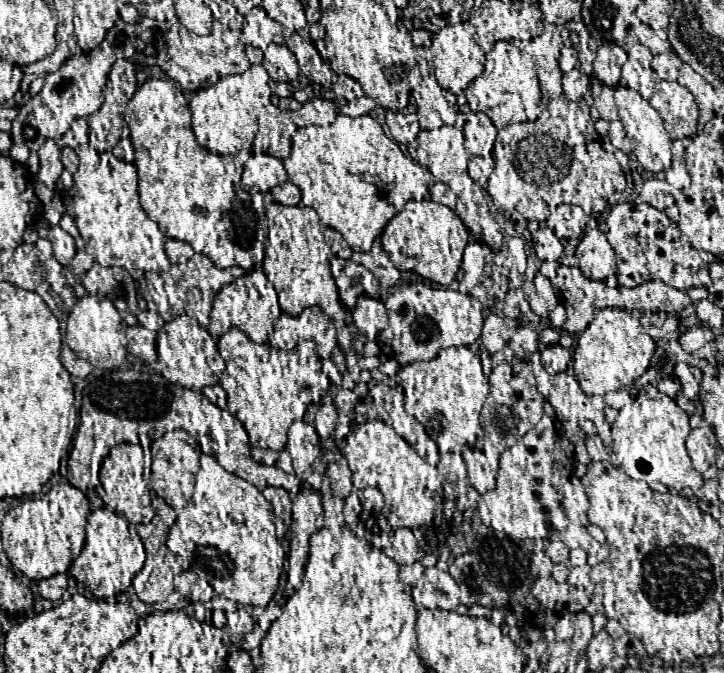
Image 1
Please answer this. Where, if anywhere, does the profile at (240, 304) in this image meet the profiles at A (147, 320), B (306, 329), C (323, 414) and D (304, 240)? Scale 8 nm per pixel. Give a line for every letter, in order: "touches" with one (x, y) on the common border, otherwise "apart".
A: apart
B: touches (272, 328)
C: apart
D: touches (274, 289)

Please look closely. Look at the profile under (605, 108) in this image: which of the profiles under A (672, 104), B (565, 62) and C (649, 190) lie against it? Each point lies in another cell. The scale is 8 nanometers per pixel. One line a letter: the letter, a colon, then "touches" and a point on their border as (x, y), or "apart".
A: apart
B: apart
C: apart

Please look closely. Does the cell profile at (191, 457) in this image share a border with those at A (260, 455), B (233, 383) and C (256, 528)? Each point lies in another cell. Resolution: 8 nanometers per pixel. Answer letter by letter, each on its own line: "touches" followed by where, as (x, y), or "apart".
A: apart
B: apart
C: touches (193, 484)

